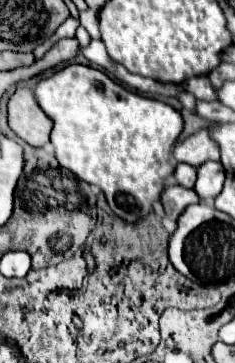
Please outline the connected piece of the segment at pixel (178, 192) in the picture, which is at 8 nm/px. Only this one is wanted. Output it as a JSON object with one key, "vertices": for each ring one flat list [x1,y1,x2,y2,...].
{"vertices":[[171,185,163,191,163,197,161,197,161,203,163,203,163,209,167,213,167,217,171,219,177,219,183,209,187,205,193,205,193,203,199,203,199,195,193,191,193,189,185,189,181,185]]}

